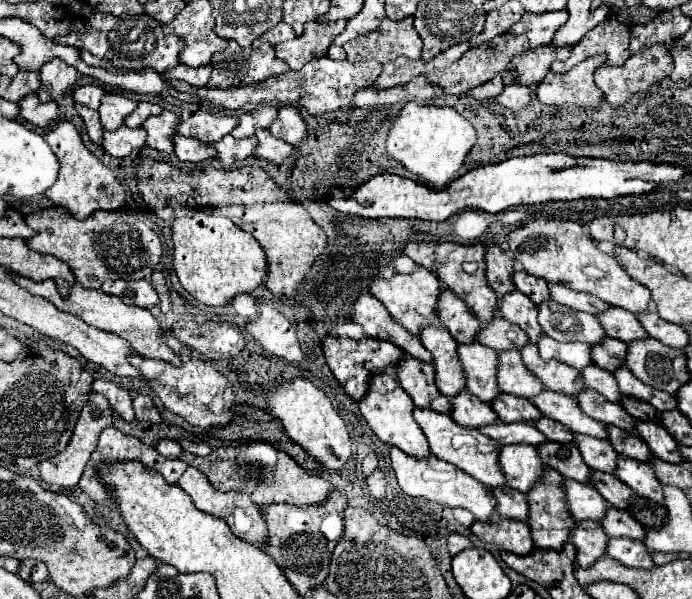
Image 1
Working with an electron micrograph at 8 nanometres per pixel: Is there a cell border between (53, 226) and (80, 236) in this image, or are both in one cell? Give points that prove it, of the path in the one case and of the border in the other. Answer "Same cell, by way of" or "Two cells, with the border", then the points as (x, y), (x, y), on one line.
Same cell, by way of (66, 233)

